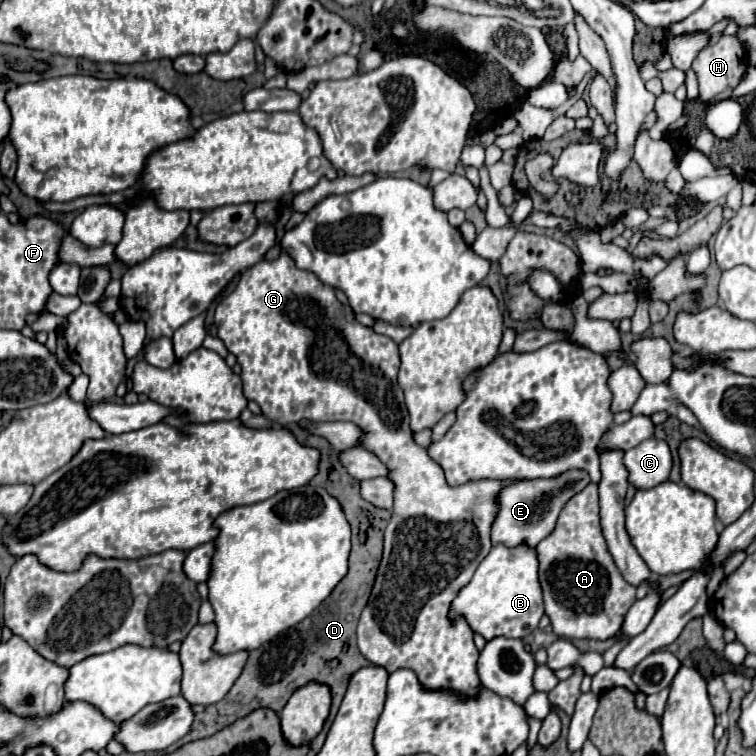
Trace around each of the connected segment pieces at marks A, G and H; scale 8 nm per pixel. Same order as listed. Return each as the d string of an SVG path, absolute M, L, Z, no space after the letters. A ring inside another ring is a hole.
M590 483L586 491L580 491L578 495L574 495L574 499L570 499L570 503L566 503L562 515L558 517L556 529L536 547L536 551L540 563L538 577L544 593L544 607L546 607L546 615L550 617L554 633L558 637L574 637L574 639L592 637L600 641L614 637L618 633L618 627L622 625L622 615L626 615L626 611L636 601L636 587L624 581L602 535L598 485Z
M282 253L274 261L260 261L254 267L246 269L242 273L238 285L226 297L222 297L222 301L218 303L216 315L214 315L214 325L218 329L220 339L224 341L226 349L236 355L236 359L238 359L238 363L242 367L240 377L242 377L242 383L244 383L246 399L254 399L268 419L274 419L280 425L296 423L298 419L314 419L314 421L340 419L340 421L352 421L362 431L360 445L366 447L368 451L372 451L388 469L386 477L394 483L394 509L392 509L392 519L390 519L390 523L388 523L388 527L384 531L384 555L382 555L382 563L380 563L380 569L378 569L378 575L376 575L376 583L374 583L370 601L364 607L364 611L360 615L360 623L358 623L358 647L360 647L360 653L368 661L372 661L374 665L384 667L388 673L392 673L392 671L396 671L400 667L412 669L424 689L430 689L430 691L456 691L456 693L462 693L466 697L478 697L478 691L482 689L482 683L480 683L480 677L478 677L478 671L476 671L476 663L478 663L480 653L478 653L478 649L474 645L474 631L466 625L466 621L452 623L448 619L448 609L450 609L450 603L452 603L454 595L458 595L458 591L472 579L478 563L492 549L492 543L490 543L490 519L494 519L494 491L498 491L498 487L502 487L502 483L508 483L508 481L488 481L488 479L484 479L484 481L474 481L474 483L466 483L466 485L460 485L460 487L450 487L446 483L444 471L438 467L438 463L434 463L428 457L426 449L416 445L416 441L414 441L414 433L410 429L408 411L406 411L406 405L404 405L404 395L402 395L402 389L398 387L398 381L396 381L398 379L398 369L400 369L398 345L390 337L378 335L372 329L360 325L354 319L354 311L350 309L350 305L342 305L336 299L334 289L324 285L324 283L320 283L314 273L298 269L294 265L294 259L288 253Z
M724 35L716 45L704 47L692 61L700 97L712 99L740 81L740 71L748 67L746 47L730 35Z

